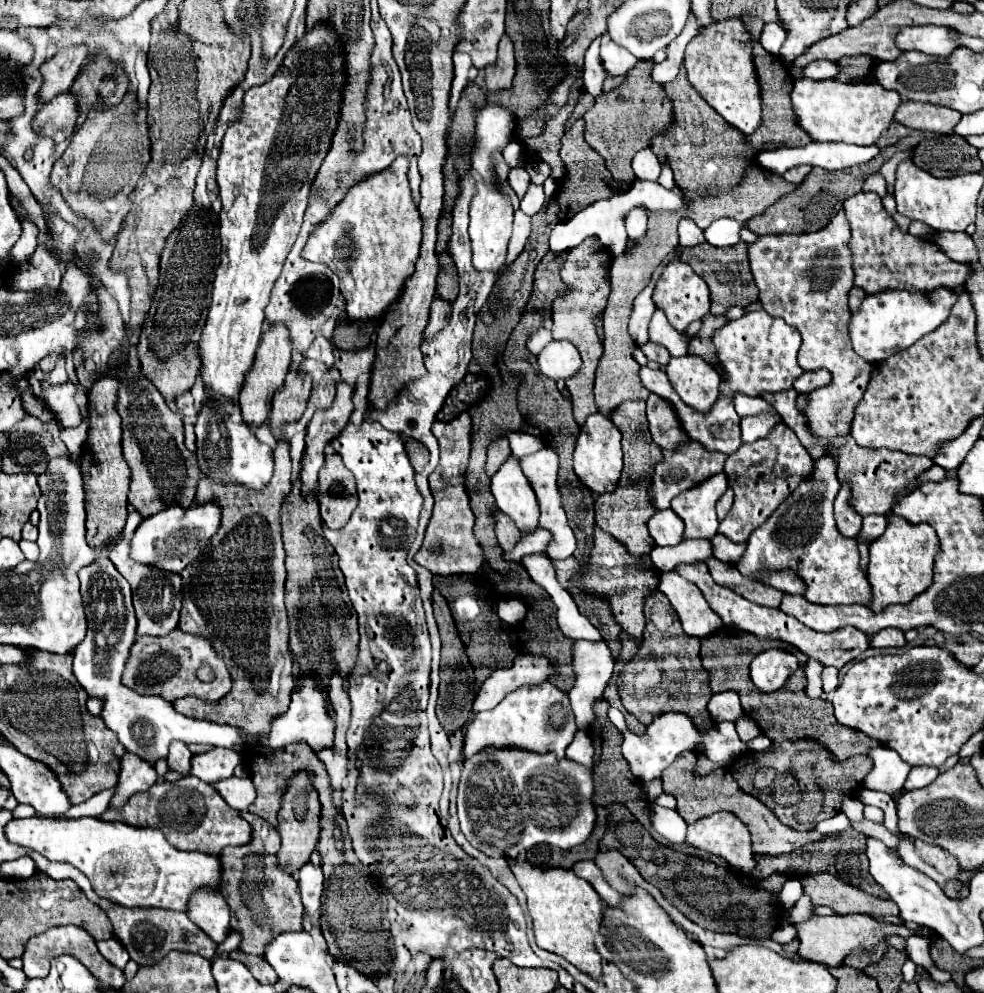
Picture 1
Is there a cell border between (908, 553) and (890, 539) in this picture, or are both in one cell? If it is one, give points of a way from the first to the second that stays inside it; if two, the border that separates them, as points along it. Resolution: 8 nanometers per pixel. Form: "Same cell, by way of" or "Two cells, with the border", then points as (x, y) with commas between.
Same cell, by way of (897, 551)

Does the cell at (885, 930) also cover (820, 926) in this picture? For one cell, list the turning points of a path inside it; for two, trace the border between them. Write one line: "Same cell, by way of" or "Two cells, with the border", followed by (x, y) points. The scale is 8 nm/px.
Same cell, by way of (852, 926)

